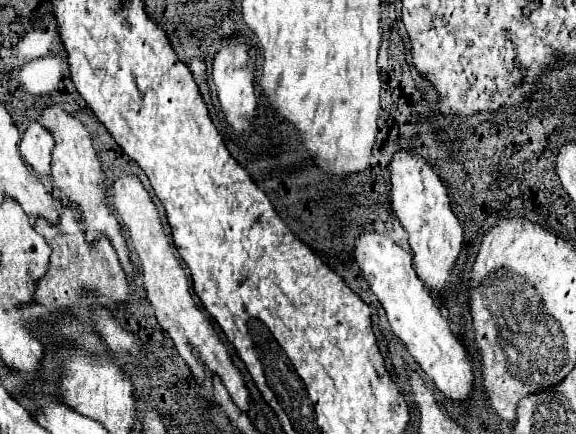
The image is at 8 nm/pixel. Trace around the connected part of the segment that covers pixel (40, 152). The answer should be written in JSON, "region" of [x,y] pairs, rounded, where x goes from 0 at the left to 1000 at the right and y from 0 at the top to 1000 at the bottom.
{"region":[[[57,279],[36,320],[36,357],[40,357],[43,376],[68,408],[89,403],[89,348],[92,348],[92,339],[95,339],[95,329],[92,329],[89,306],[75,288]]]}

